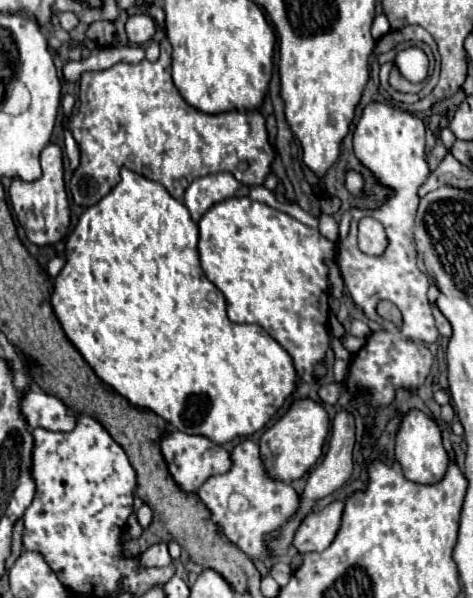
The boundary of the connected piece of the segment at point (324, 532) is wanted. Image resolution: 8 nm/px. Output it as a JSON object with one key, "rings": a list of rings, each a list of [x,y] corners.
{"rings":[[[329,503],[325,509],[317,513],[309,513],[295,531],[293,547],[297,551],[323,551],[335,539],[337,529],[341,525],[343,503]]]}

